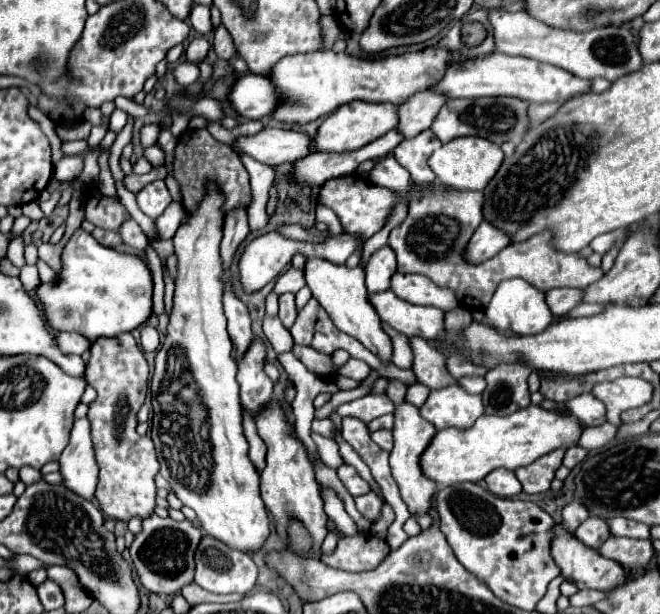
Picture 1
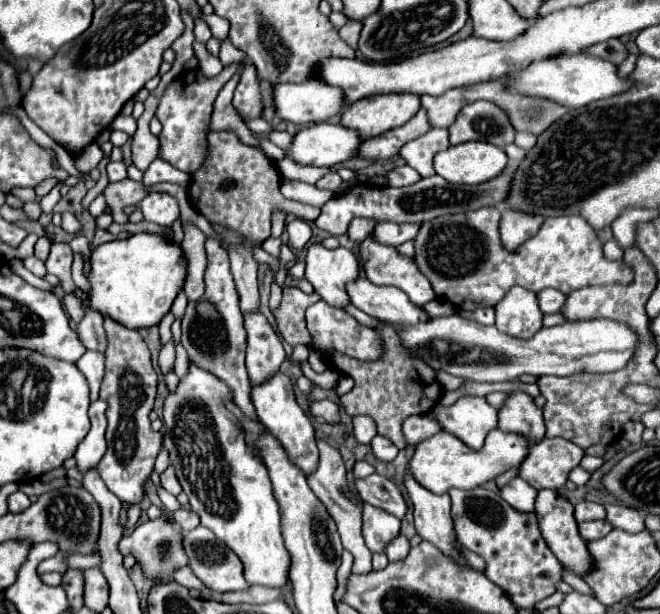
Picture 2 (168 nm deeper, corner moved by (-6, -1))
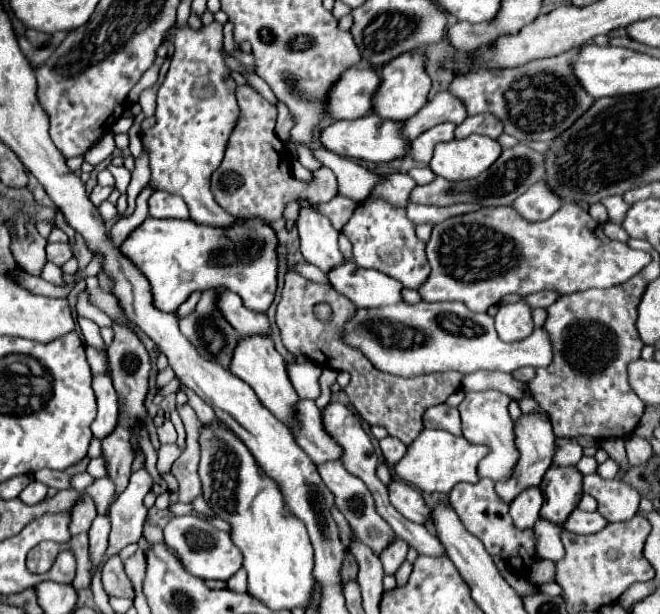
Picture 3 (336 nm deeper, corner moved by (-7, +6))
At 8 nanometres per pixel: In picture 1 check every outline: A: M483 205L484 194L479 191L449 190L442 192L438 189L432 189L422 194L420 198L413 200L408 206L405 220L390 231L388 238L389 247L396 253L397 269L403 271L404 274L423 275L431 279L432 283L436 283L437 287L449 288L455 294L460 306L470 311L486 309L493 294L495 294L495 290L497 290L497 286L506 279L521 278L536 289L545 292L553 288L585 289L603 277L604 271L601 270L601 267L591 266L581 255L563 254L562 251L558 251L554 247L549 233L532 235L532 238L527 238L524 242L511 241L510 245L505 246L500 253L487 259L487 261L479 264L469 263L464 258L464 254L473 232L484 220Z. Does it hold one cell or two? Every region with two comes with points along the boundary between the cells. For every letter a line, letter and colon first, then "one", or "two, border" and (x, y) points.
A: one

